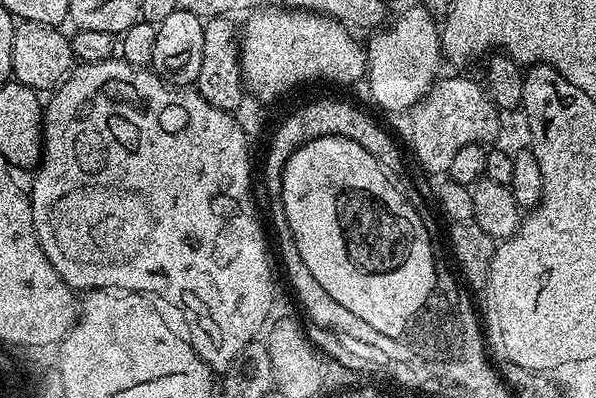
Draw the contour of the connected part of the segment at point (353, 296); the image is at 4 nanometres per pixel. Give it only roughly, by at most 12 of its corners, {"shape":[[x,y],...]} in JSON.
{"shape":[[356,140],[282,170],[296,252],[390,337],[436,290],[423,215]]}

